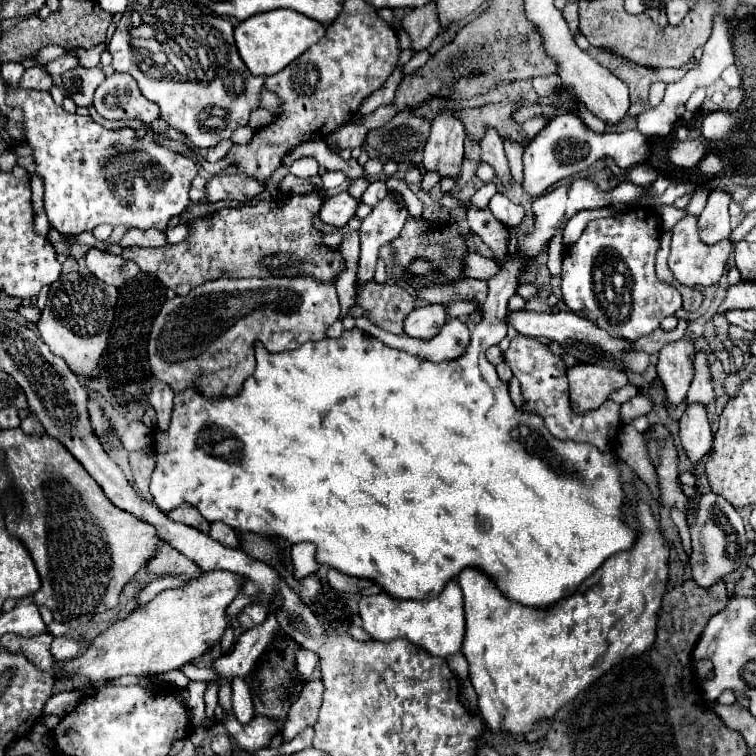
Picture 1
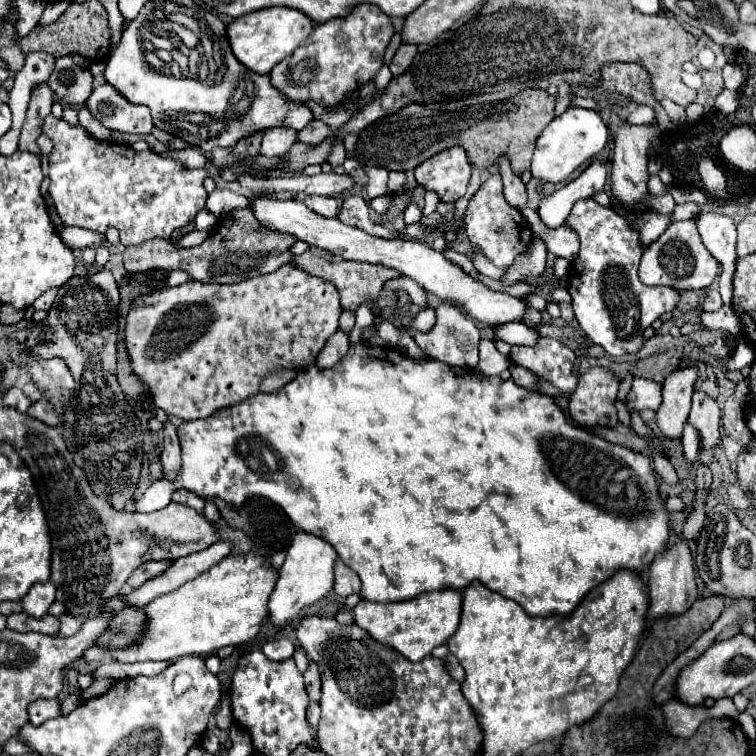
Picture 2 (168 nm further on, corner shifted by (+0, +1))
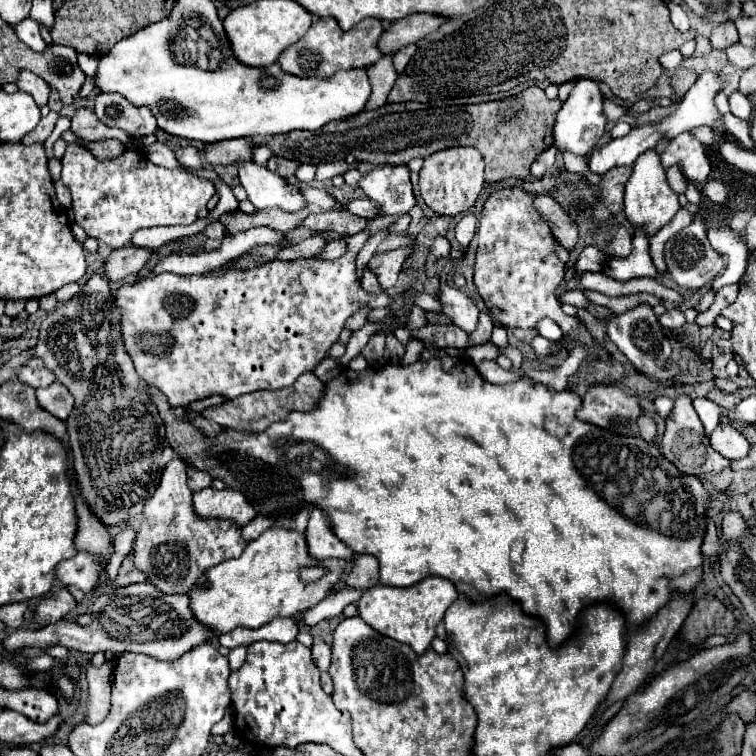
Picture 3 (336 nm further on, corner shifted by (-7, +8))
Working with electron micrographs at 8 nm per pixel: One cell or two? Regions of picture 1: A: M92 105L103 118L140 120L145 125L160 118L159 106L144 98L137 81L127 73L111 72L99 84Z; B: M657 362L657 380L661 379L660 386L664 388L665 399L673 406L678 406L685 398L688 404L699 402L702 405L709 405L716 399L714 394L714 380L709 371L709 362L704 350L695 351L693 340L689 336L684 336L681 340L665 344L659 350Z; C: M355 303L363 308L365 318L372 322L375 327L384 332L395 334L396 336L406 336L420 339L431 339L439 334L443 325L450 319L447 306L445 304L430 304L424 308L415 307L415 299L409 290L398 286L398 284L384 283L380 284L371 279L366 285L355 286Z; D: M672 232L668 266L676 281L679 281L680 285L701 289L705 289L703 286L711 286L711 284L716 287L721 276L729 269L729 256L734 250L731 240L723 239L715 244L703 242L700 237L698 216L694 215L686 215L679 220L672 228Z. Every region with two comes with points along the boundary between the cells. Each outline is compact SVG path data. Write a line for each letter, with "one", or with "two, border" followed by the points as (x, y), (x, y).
A: one
B: two, border (696, 352), (692, 359), (693, 375), (686, 391), (686, 397)
C: two, border (415, 307), (404, 319), (403, 331), (406, 334)
D: one

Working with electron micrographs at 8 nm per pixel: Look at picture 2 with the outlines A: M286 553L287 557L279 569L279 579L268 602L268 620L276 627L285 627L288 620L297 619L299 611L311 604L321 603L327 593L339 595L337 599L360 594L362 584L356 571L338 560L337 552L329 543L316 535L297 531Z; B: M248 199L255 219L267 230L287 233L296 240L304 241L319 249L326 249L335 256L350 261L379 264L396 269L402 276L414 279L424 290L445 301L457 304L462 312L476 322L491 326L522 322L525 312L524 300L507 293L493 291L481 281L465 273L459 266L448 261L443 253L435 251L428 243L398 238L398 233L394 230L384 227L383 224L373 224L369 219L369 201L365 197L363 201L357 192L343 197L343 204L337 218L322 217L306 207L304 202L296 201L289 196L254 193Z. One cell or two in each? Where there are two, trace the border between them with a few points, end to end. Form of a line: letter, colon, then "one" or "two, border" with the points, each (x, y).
A: two, border (337, 559), (334, 562), (333, 568), (333, 592)
B: two, border (335, 218), (346, 224), (362, 228), (376, 236), (398, 238)

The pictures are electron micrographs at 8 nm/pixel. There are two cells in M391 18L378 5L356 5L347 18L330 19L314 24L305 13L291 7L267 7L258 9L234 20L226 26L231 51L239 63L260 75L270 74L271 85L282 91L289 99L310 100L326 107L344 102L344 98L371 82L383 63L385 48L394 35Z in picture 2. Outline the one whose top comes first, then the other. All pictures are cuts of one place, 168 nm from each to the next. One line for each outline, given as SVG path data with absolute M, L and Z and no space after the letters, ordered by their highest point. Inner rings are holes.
M356 5L347 18L316 24L304 44L274 65L271 85L289 99L310 100L326 107L344 102L344 98L371 82L383 63L385 48L394 35L391 18L378 5Z
M267 7L258 9L234 20L226 26L231 51L239 63L260 75L270 74L274 65L290 56L297 47L304 44L314 29L313 20L305 13L291 7Z

